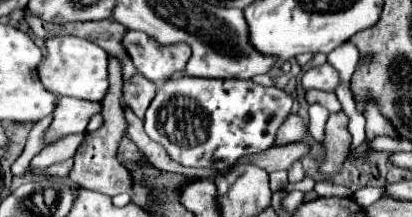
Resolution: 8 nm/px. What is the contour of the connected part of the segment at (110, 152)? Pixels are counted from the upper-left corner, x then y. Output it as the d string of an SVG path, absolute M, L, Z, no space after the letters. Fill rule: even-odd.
M109 55L109 89L105 93L103 99L103 127L97 131L89 131L83 139L83 143L79 145L77 153L75 153L75 165L69 173L69 179L73 183L77 183L81 189L89 189L89 191L97 191L109 197L115 197L119 193L127 193L131 191L131 177L127 173L127 169L117 161L117 147L119 141L125 137L127 131L127 119L125 119L125 107L121 101L121 79L123 79L123 69L121 69L121 61L115 55Z

